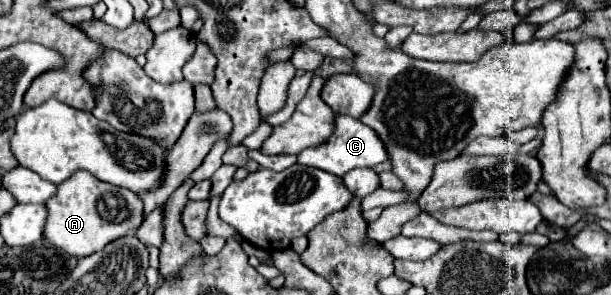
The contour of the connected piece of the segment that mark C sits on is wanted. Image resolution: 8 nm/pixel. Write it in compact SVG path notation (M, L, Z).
M340 113L334 117L334 133L322 145L308 147L308 149L304 149L298 155L298 163L300 165L310 165L310 167L328 171L328 173L338 175L338 177L342 177L344 173L348 173L350 169L356 169L356 167L372 167L372 165L382 163L386 159L388 159L388 153L384 151L384 145L376 137L376 133L370 127L362 125L358 119L344 117Z

